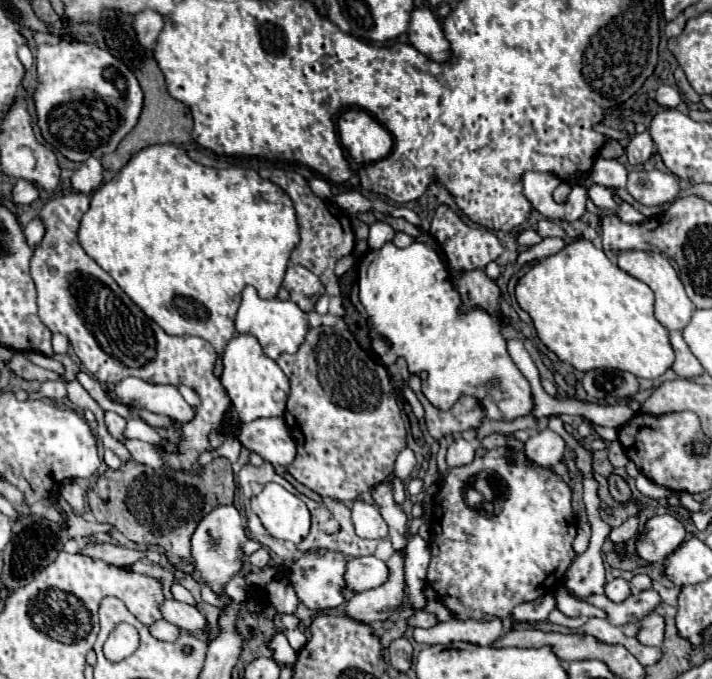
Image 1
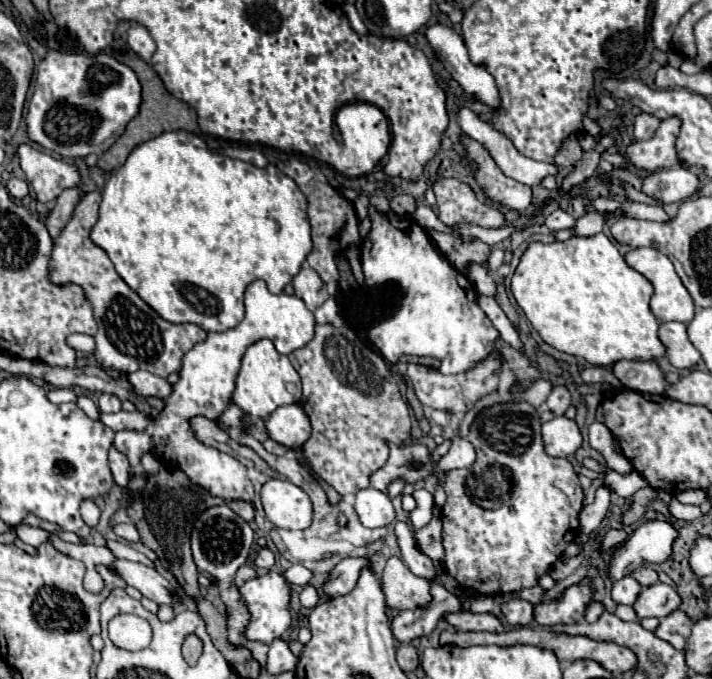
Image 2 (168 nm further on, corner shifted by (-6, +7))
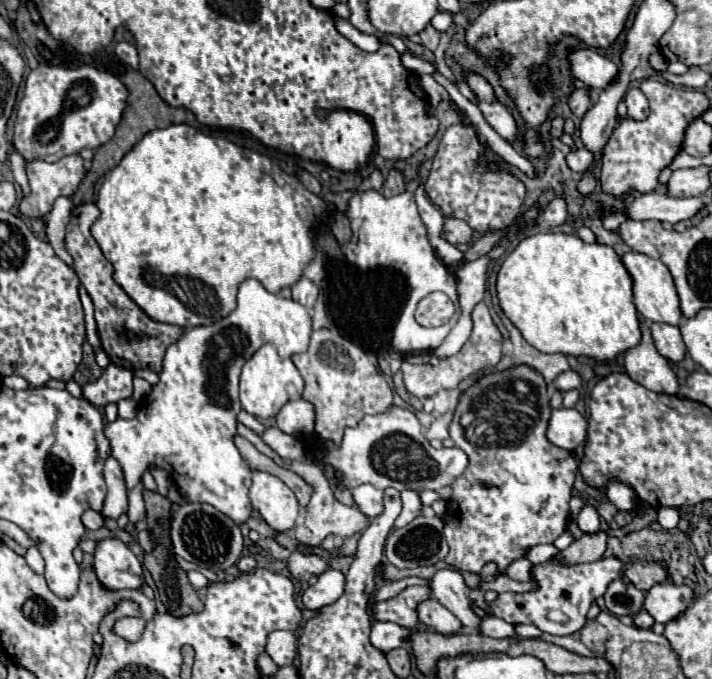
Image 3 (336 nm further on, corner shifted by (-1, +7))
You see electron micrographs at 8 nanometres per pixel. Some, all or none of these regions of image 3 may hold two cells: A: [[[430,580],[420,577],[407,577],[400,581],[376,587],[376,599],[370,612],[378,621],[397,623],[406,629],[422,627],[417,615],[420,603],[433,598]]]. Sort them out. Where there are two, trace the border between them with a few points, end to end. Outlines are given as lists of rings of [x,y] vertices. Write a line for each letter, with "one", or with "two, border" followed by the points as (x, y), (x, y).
A: two, border (428, 586), (406, 586), (394, 596), (377, 601)

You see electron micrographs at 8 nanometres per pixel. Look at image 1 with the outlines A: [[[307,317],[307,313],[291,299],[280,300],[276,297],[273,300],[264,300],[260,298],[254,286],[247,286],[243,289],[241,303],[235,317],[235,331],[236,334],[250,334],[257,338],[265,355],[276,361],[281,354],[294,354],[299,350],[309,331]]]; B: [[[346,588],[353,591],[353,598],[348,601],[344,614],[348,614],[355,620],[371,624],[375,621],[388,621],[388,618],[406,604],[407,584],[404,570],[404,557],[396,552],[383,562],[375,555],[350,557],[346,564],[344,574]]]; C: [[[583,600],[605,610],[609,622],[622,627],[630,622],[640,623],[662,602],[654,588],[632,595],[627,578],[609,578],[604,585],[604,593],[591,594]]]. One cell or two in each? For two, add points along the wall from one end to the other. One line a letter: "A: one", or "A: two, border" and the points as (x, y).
A: one
B: two, border (386, 562), (387, 578), (376, 587), (355, 593)
C: two, border (604, 592), (615, 602), (631, 595)

